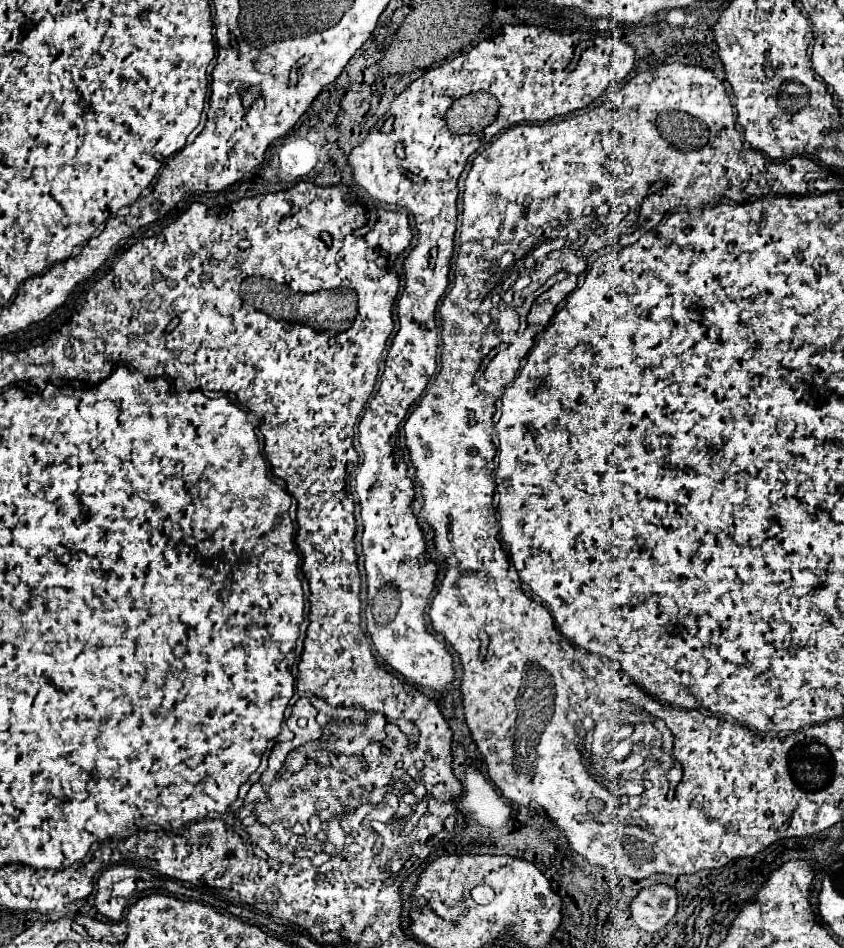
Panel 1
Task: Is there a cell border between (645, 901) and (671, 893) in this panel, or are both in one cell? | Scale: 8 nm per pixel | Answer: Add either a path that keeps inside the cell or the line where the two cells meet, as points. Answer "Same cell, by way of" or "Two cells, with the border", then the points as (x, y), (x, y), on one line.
Same cell, by way of (656, 893)

